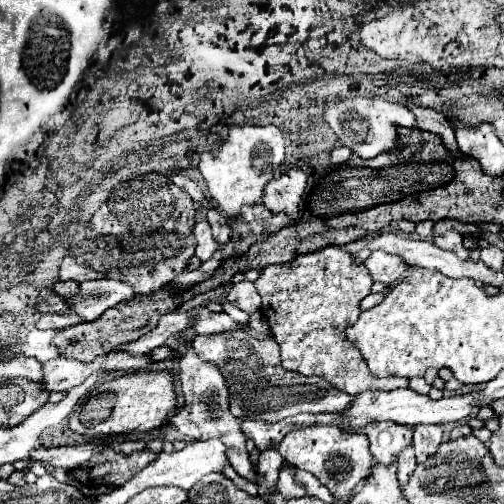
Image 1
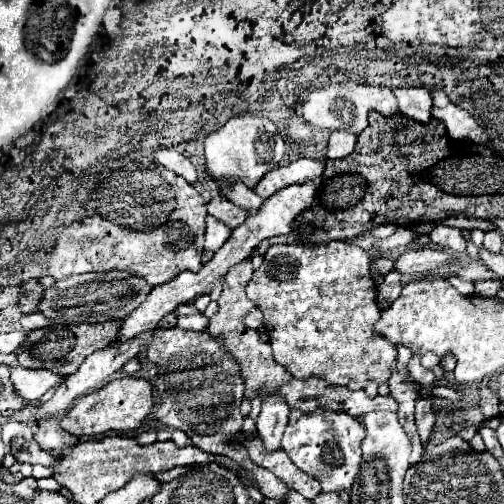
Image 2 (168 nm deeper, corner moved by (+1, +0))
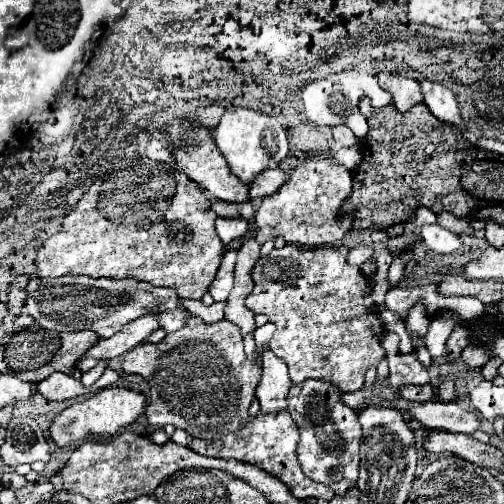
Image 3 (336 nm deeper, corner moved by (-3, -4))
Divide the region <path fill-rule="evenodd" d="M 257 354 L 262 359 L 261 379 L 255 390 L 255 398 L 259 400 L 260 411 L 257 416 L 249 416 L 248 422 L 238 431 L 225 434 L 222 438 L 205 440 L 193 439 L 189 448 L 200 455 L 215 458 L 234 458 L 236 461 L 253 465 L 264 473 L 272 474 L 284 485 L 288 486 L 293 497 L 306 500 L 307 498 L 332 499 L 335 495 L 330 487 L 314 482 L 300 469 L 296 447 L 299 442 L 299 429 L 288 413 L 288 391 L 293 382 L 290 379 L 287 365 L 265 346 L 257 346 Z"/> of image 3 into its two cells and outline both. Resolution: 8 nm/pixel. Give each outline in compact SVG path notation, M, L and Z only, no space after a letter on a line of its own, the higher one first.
M257 346L257 354L262 359L261 379L255 390L260 411L265 414L277 414L288 409L288 391L293 382L287 365L265 346Z
M288 409L281 410L277 414L265 414L259 411L257 416L249 416L248 422L241 426L238 431L225 434L222 438L205 440L193 439L189 448L200 455L215 458L234 458L236 461L246 462L253 465L264 473L272 474L284 485L288 486L293 497L306 500L307 498L332 499L335 495L330 487L314 482L300 469L296 447L299 442L299 429L290 417Z

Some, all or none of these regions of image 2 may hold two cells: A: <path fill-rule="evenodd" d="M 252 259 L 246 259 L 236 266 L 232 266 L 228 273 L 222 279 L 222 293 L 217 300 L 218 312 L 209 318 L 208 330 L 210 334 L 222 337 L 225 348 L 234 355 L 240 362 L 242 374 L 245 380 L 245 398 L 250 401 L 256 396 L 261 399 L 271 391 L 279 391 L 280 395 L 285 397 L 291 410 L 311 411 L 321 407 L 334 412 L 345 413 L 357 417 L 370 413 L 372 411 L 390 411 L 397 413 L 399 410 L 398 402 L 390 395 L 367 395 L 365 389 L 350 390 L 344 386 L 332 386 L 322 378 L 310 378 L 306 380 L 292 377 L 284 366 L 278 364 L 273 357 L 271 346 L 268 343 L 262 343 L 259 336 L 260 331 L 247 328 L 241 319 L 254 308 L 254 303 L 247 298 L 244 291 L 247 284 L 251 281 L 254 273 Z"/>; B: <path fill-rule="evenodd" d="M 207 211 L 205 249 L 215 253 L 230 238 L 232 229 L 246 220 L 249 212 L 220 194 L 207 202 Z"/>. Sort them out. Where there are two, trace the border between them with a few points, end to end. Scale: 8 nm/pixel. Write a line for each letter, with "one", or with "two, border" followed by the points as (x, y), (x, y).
A: one
B: two, border (209, 215), (213, 215), (223, 221), (231, 229)

